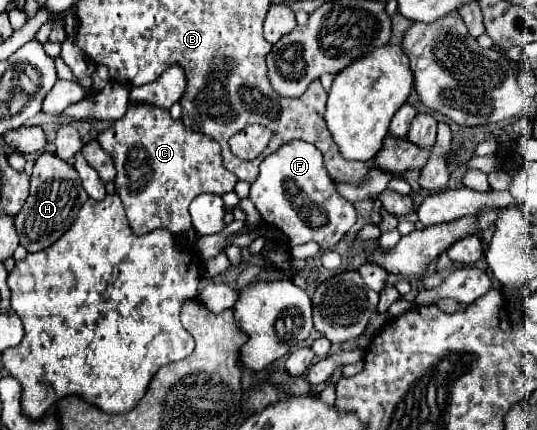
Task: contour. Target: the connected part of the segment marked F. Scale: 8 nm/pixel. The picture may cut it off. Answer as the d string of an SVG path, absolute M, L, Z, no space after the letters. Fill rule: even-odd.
M303 141L285 143L263 159L259 179L251 185L249 197L259 209L263 221L275 225L289 239L291 247L315 241L327 251L339 243L339 239L355 225L357 219L353 203L335 191L335 183L323 167L319 149ZM299 193L309 201L299 201Z

